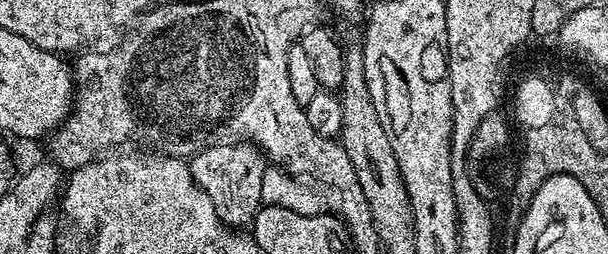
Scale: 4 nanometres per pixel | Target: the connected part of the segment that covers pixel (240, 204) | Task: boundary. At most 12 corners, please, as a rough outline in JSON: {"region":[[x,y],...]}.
{"region":[[255,145],[207,146],[192,178],[222,223],[253,225],[268,161]]}

